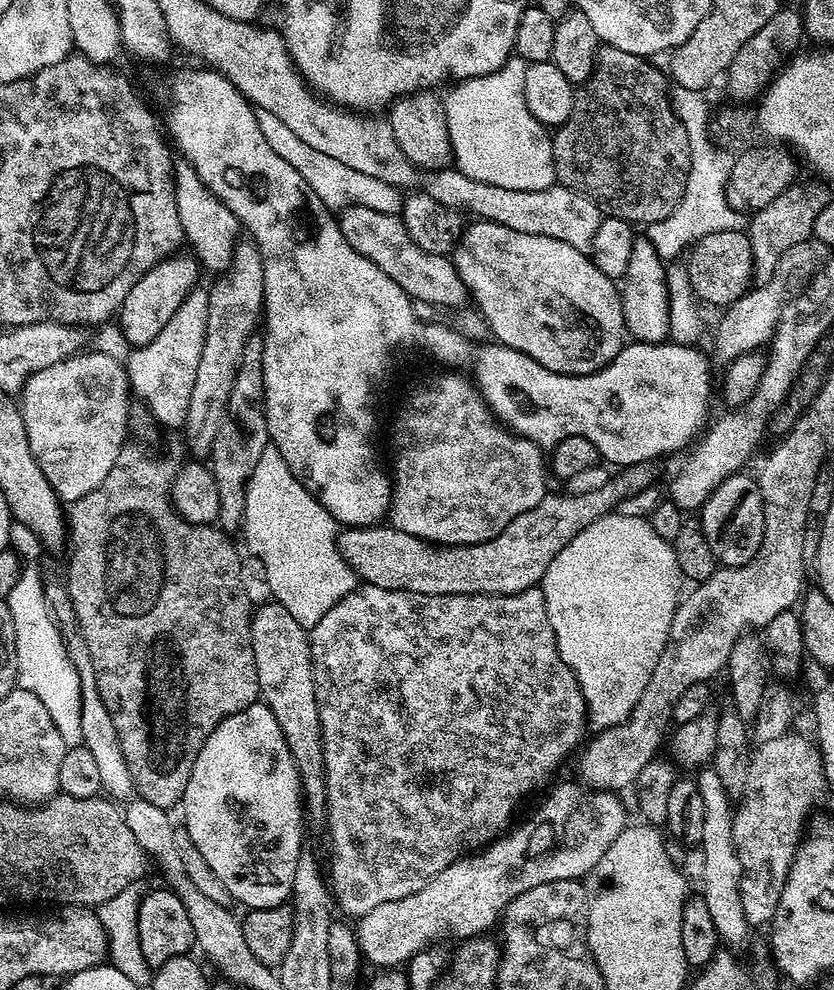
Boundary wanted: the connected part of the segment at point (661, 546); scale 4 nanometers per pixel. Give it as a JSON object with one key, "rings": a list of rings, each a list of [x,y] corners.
{"rings":[[[613,510],[608,515],[598,518],[598,522],[590,522],[590,526],[586,526],[578,534],[574,534],[574,538],[570,538],[570,542],[566,542],[566,546],[562,546],[562,550],[558,550],[554,562],[550,562],[550,566],[546,566],[546,574],[538,587],[546,598],[546,614],[548,615],[550,626],[554,630],[554,638],[560,651],[560,657],[566,661],[570,666],[570,670],[578,678],[580,689],[584,695],[584,705],[588,708],[587,723],[591,727],[593,724],[593,729],[603,730],[624,723],[634,710],[634,706],[638,706],[638,700],[642,698],[642,694],[654,674],[658,658],[668,641],[670,622],[674,622],[676,608],[680,605],[682,599],[680,582],[682,583],[682,575],[675,557],[673,545],[669,541],[663,540],[654,532],[654,526],[651,525],[648,518],[626,517],[625,514],[617,510]]]}

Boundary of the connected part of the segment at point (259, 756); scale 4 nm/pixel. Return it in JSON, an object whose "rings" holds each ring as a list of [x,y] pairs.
{"rings":[[[257,702],[251,704],[246,710],[235,712],[234,715],[226,717],[214,730],[214,734],[210,734],[210,738],[206,738],[206,746],[202,746],[202,750],[194,762],[190,782],[186,782],[186,790],[182,801],[183,808],[184,820],[182,820],[182,824],[188,830],[188,837],[192,839],[194,846],[198,846],[202,858],[206,858],[206,863],[209,864],[210,870],[214,870],[214,874],[222,882],[222,886],[226,886],[226,890],[230,890],[232,899],[237,905],[239,903],[245,904],[245,909],[248,910],[278,908],[291,897],[292,887],[294,886],[294,868],[298,866],[300,850],[306,844],[306,840],[304,840],[306,812],[300,790],[300,771],[294,766],[294,758],[290,754],[290,750],[286,746],[286,738],[278,726],[278,718],[274,718],[274,714],[268,709],[267,704]]]}

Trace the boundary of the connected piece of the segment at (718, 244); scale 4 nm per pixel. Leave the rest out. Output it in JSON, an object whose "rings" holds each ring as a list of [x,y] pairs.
{"rings":[[[726,229],[721,233],[706,234],[691,246],[686,256],[686,263],[693,294],[705,305],[706,303],[720,304],[719,306],[733,304],[738,298],[742,298],[749,288],[753,287],[754,254],[747,231],[735,232]]]}

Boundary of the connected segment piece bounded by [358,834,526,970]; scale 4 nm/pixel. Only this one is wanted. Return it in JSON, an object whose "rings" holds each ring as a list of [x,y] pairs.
{"rings":[[[501,835],[483,850],[454,861],[442,874],[438,874],[422,890],[398,902],[382,902],[358,920],[358,939],[363,959],[377,964],[377,969],[392,970],[407,965],[424,948],[431,948],[449,932],[459,938],[488,934],[501,923],[510,892],[504,889],[504,875],[508,868],[524,860],[526,840],[520,836]]]}

